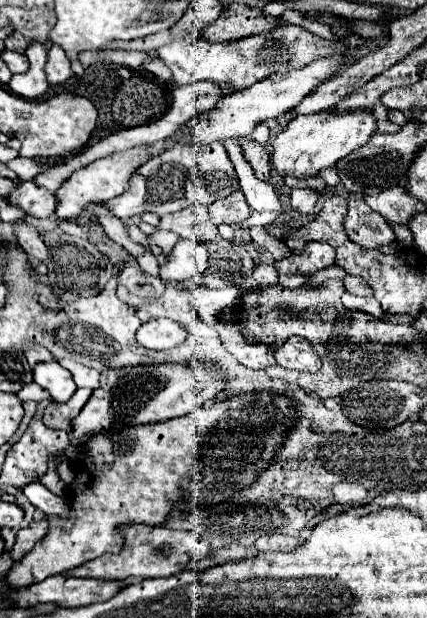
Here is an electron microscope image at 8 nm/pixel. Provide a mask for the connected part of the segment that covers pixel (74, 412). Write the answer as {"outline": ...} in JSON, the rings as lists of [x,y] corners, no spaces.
{"outline":[[[77,389],[75,395],[67,403],[51,403],[51,405],[47,405],[47,409],[43,413],[45,425],[51,427],[51,429],[69,431],[71,421],[81,413],[81,409],[87,403],[89,395],[91,395],[89,389]]]}

